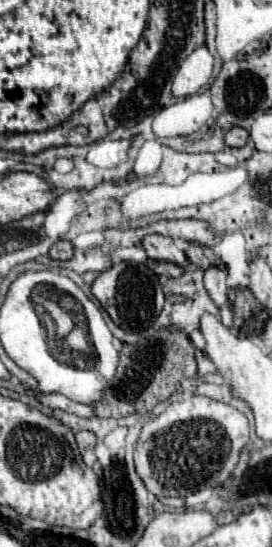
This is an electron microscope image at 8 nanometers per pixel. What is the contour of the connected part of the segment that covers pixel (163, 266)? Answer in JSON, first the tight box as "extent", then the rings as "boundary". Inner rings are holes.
{"extent":[147,260,185,278],"boundary":[[[147,260],[147,266],[149,266],[149,270],[153,270],[155,274],[163,274],[163,276],[171,276],[171,278],[177,278],[177,276],[181,276],[181,274],[185,272],[183,268],[177,268],[177,266],[173,266],[173,264],[169,264],[169,262]]]}

